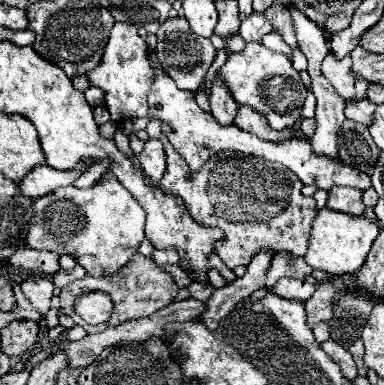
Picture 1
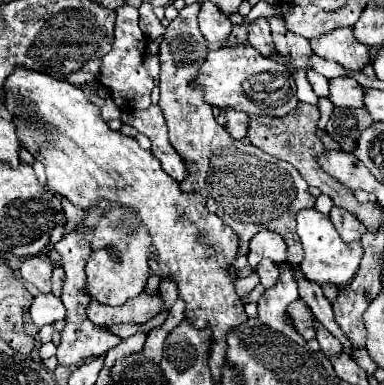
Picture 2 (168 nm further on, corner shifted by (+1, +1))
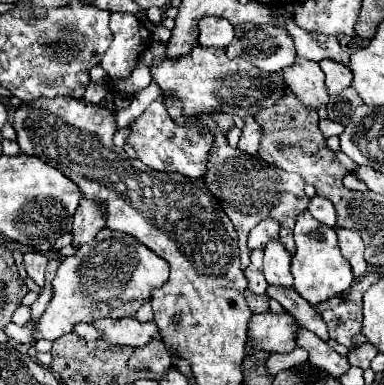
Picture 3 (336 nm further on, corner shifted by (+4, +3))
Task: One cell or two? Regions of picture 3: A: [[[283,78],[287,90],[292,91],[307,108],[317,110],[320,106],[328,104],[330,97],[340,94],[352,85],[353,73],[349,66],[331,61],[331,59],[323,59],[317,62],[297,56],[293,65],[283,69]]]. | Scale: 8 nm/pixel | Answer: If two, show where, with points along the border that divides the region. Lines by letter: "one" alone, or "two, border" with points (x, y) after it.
A: two, border (319, 62), (321, 71), (324, 74), (325, 88), (330, 96)

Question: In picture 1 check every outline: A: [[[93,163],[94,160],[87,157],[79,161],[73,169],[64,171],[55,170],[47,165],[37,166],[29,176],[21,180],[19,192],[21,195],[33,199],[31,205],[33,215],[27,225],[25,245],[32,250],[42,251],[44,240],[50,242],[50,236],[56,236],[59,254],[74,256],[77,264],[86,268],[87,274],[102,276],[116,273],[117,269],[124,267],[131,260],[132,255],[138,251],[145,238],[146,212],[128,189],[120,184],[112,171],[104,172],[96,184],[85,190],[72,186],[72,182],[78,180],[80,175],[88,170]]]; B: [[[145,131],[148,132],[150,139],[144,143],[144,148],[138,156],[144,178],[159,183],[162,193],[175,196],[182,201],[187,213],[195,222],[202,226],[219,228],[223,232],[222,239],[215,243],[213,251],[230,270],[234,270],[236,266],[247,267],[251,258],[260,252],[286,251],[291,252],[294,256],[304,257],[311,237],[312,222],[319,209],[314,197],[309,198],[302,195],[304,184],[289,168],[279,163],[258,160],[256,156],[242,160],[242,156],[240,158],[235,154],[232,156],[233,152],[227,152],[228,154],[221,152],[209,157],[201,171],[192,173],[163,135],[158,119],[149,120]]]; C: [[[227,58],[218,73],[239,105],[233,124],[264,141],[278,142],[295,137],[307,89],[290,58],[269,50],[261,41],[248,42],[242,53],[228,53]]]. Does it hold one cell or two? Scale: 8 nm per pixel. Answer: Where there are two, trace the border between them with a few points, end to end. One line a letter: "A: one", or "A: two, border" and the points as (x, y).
A: two, border (70, 185), (58, 186), (44, 195), (33, 199)
B: two, border (150, 139), (156, 139), (161, 144), (166, 158), (165, 169), (159, 183)
C: two, border (239, 105), (245, 104), (259, 111), (275, 130), (284, 130), (291, 126), (294, 128)

